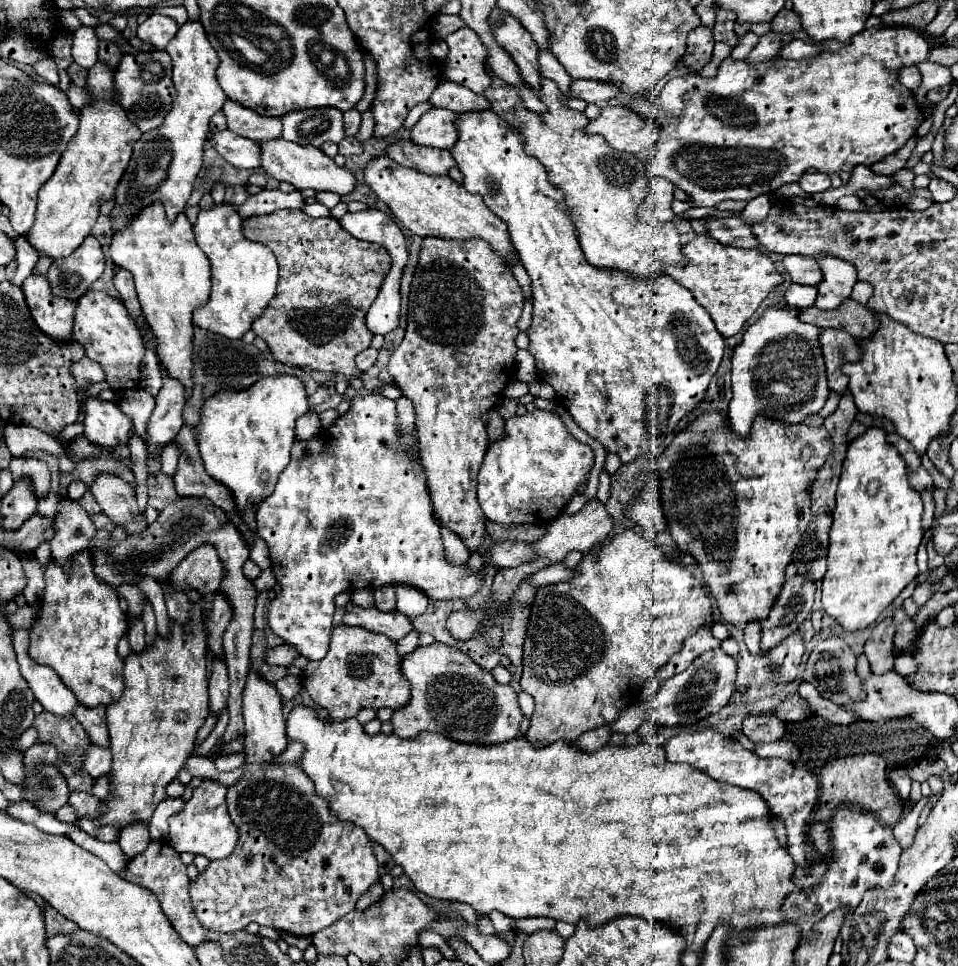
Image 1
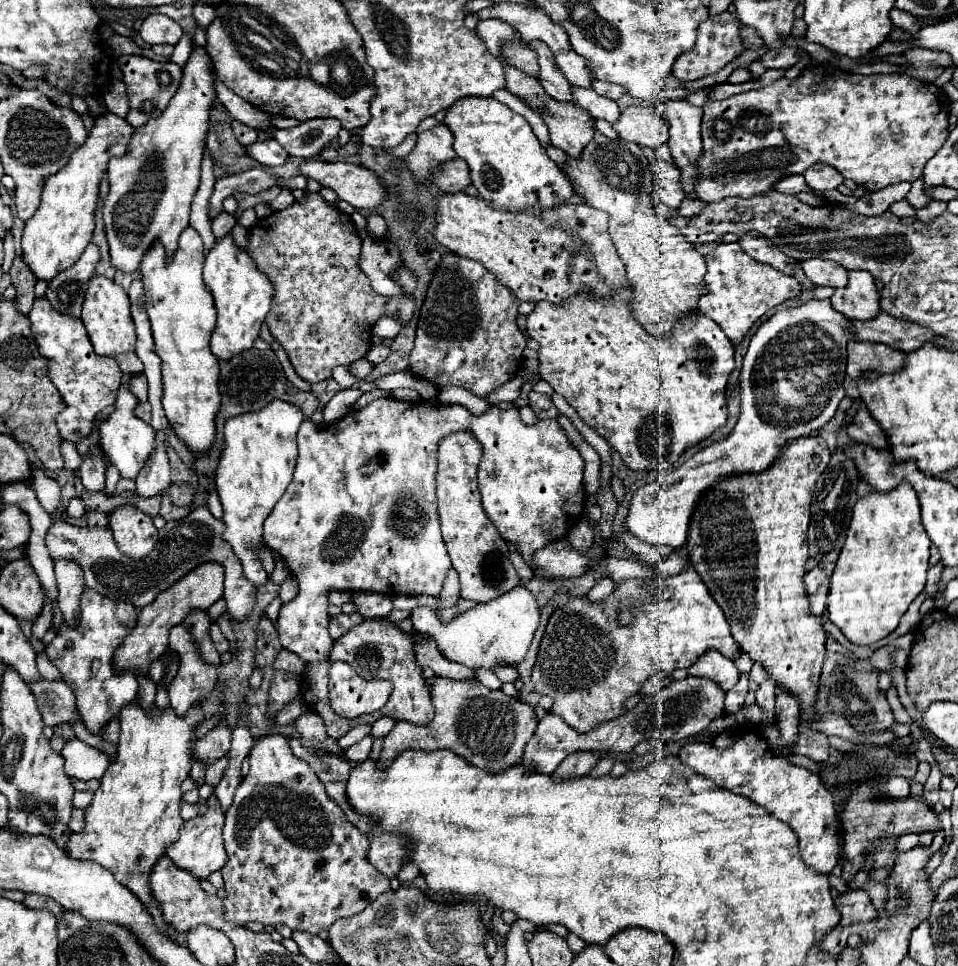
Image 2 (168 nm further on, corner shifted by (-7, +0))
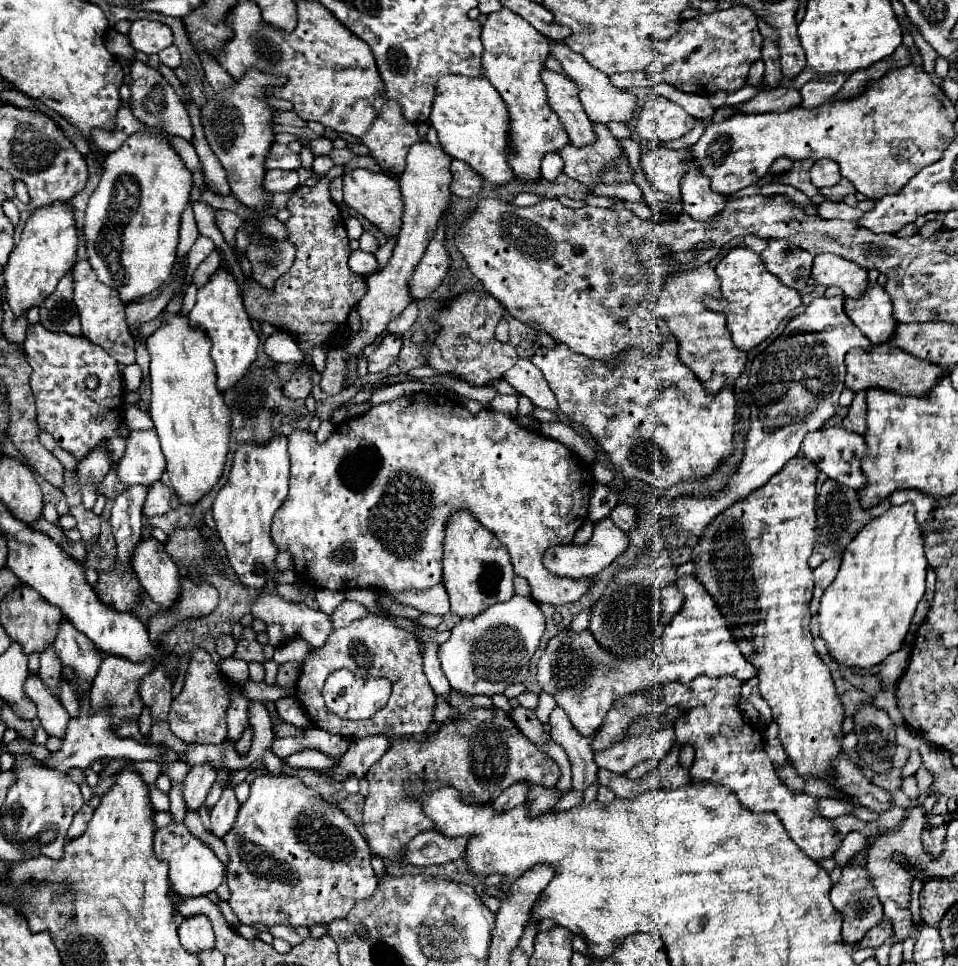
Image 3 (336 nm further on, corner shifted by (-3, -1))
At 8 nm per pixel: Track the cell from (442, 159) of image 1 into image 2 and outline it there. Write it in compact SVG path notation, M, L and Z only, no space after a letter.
M462 158L446 162L446 166L442 166L432 180L444 192L464 192L472 184L468 166Z

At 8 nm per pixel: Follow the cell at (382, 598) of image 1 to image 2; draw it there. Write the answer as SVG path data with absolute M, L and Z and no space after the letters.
M360 592L352 594L350 602L356 606L356 614L362 618L386 618L392 612L392 598L386 594Z

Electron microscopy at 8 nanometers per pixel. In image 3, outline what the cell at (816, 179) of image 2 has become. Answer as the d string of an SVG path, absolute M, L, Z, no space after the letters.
M820 159L810 169L810 181L818 189L820 187L832 187L832 185L836 185L840 181L840 177L842 175L840 175L838 165L834 161L830 161L830 159Z

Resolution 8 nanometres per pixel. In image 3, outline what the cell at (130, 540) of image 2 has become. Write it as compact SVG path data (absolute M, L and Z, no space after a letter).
M154 537L140 539L132 553L132 569L146 593L162 609L168 609L180 593L180 575L176 563Z

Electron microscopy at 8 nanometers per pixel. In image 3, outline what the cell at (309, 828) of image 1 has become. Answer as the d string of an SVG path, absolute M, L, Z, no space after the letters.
M264 771L250 785L248 799L240 805L234 827L222 837L228 849L226 883L230 887L230 907L244 925L288 925L314 927L342 919L354 903L370 899L378 887L378 877L370 865L370 847L354 821L324 801L296 775Z

